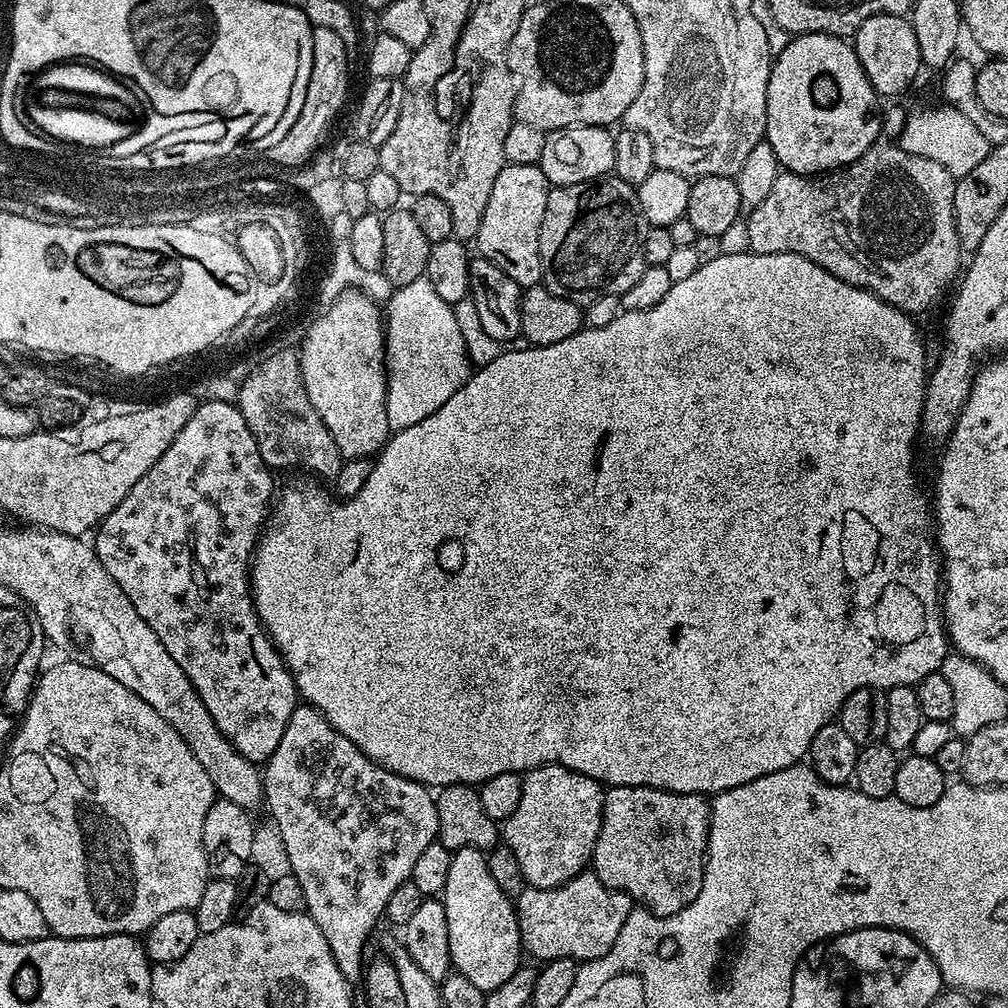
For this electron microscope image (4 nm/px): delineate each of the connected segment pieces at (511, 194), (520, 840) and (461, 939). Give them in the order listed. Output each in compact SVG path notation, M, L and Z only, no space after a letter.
M508 164L498 178L494 178L494 190L490 190L490 202L486 202L486 214L482 214L482 226L474 241L475 247L480 247L479 255L494 262L502 274L510 274L521 289L539 285L544 274L538 238L542 230L542 214L546 214L549 187L539 166Z
M543 764L544 772L537 772L535 768L531 768L522 776L522 799L518 801L518 810L514 810L514 814L510 814L508 820L503 821L502 824L502 840L508 849L514 854L514 858L518 858L518 866L522 866L522 874L524 875L524 882L530 888L557 888L562 886L568 880L573 880L580 872L585 871L589 867L592 859L592 851L598 842L598 834L602 826L602 814L604 813L604 793L606 791L605 785L600 781L578 774L574 770L570 770L561 764Z
M463 848L453 852L442 899L450 930L453 969L470 978L486 994L502 986L522 966L520 931L513 901L490 878L488 858L481 849Z

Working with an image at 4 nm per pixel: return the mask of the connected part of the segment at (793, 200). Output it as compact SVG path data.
M877 142L866 150L866 154L862 154L862 158L858 158L853 164L847 164L846 167L835 172L826 172L814 176L800 176L797 172L781 171L780 177L777 178L774 187L770 190L770 194L766 194L766 202L762 202L762 206L753 208L747 213L748 246L751 251L757 252L759 256L762 254L798 254L802 258L822 266L822 270L834 274L834 278L842 278L842 282L872 292L890 306L901 308L909 314L924 312L943 294L944 287L952 279L952 283L957 279L962 268L962 260L960 264L962 249L958 242L958 230L954 222L956 181L957 177L952 176L950 170L946 170L946 166L938 166L938 162L934 162L930 158L922 158L918 154L906 154L906 150L902 150L899 143L896 142L892 142L892 144Z

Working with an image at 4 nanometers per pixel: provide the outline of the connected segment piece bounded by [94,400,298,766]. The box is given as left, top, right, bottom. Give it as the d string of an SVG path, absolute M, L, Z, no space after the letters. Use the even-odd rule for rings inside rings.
M205 400L197 406L194 414L190 414L190 422L186 422L186 426L178 430L178 438L174 438L174 442L166 446L166 454L162 454L162 458L158 458L158 462L154 462L154 466L150 466L150 470L146 470L146 474L142 474L142 478L134 482L130 494L126 494L124 501L105 520L100 521L94 532L94 537L96 536L94 547L102 566L106 566L106 574L110 574L110 578L114 578L118 586L122 586L134 610L142 614L146 626L150 626L150 630L158 634L158 642L166 646L166 654L170 654L170 658L174 658L174 662L182 666L186 678L190 678L190 682L196 687L196 692L202 698L206 710L210 710L210 718L214 718L214 726L222 730L224 737L231 742L234 750L238 750L238 754L242 754L242 758L257 766L267 762L270 754L274 754L278 742L282 742L286 722L290 722L290 714L294 714L298 703L292 672L284 665L284 659L280 657L280 651L272 643L271 636L264 631L264 625L261 624L252 601L250 557L256 550L262 525L270 515L270 505L274 500L272 476L274 476L273 469L268 467L262 454L258 454L258 442L254 442L254 434L250 434L250 426L246 426L246 418L242 418L239 407L235 403L226 401Z

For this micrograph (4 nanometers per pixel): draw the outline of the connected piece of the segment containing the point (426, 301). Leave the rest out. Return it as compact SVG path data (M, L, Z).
M427 278L410 282L395 289L386 303L386 323L384 325L384 350L386 353L386 375L388 393L384 399L388 427L393 433L406 430L406 426L418 426L422 418L430 418L468 381L474 371L473 363L468 359L467 348L458 330L454 318L453 305L442 302L442 298L430 286Z

